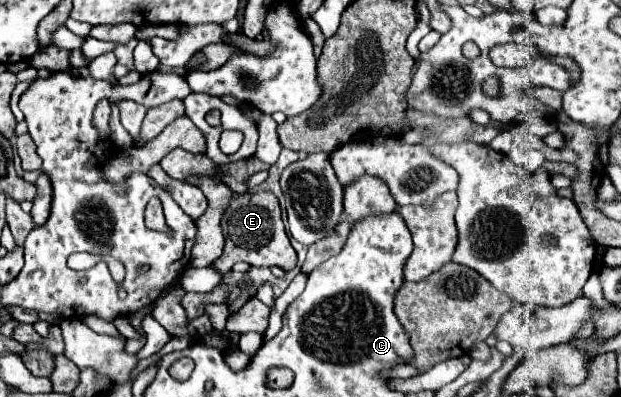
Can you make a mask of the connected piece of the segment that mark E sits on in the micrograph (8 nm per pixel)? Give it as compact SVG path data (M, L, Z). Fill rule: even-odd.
M271 192L257 194L235 194L231 206L223 216L223 234L225 234L225 250L223 256L217 258L223 270L231 270L237 262L247 262L251 266L279 266L283 270L293 270L297 264L297 252L289 244L285 234L285 226L281 220L279 200Z

